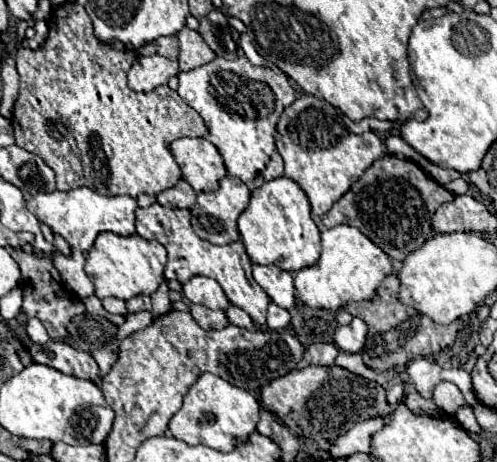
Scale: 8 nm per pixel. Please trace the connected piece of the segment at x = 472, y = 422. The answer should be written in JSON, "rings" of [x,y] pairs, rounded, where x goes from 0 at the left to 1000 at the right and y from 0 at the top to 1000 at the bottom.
{"rings":[[[932,879],[932,883],[924,883],[920,896],[915,896],[915,905],[924,909],[924,918],[928,918],[944,939],[960,939],[960,935],[968,935],[968,922],[960,918],[948,879]]]}

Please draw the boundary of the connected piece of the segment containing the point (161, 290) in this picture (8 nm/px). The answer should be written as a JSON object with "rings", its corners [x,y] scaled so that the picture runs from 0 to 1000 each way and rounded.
{"rings":[[[324,610],[320,623],[304,636],[304,654],[308,654],[308,680],[312,684],[328,684],[340,675],[340,662],[344,662],[344,649],[340,649],[340,619],[336,610]]]}

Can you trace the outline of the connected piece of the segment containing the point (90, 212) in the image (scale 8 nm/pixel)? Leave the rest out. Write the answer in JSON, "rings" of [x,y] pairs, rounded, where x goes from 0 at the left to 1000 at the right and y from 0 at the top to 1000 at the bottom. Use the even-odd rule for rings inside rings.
{"rings":[[[151,407],[139,416],[111,411],[107,420],[74,420],[54,437],[54,455],[82,481],[95,485],[107,502],[123,506],[139,532],[163,541],[167,550],[179,545],[191,515],[203,502],[227,502],[239,511],[268,511],[272,506],[272,455],[276,433],[260,424],[203,424],[183,407]]]}

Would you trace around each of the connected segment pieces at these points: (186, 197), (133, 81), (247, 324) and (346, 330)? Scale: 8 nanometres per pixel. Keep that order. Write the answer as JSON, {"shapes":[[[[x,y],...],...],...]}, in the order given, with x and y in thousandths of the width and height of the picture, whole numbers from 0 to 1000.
{"shapes":[[[[360,390],[356,403],[324,416],[316,424],[316,437],[324,446],[348,446],[348,450],[388,450],[392,437],[396,437],[396,416],[372,394],[372,390]]],[[[284,121],[260,152],[260,190],[272,199],[304,199],[316,186],[336,182],[344,165],[360,160],[360,139],[328,121]]],[[[461,658],[461,667],[453,671],[453,680],[457,680],[457,688],[461,688],[461,701],[473,701],[473,706],[481,706],[481,710],[513,710],[513,701],[509,701],[509,693],[501,688],[501,680],[489,675],[485,667],[469,662],[469,658]]],[[[710,688],[702,706],[682,706],[674,714],[674,745],[694,762],[726,762],[738,736],[738,701],[726,688]]]]}

